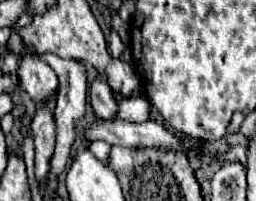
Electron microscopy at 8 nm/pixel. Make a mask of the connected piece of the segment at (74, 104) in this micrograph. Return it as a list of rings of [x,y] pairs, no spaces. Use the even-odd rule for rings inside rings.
[[[39,54],[39,58],[49,64],[53,68],[53,72],[57,74],[59,78],[59,92],[57,92],[57,106],[55,106],[55,124],[57,124],[57,146],[55,146],[55,154],[51,158],[51,172],[49,172],[49,180],[55,180],[61,170],[65,168],[67,164],[67,158],[69,158],[69,150],[71,150],[71,144],[75,140],[75,128],[77,124],[81,122],[83,114],[85,114],[85,104],[87,104],[87,68],[81,60],[65,60],[65,58],[57,58],[55,54]]]

